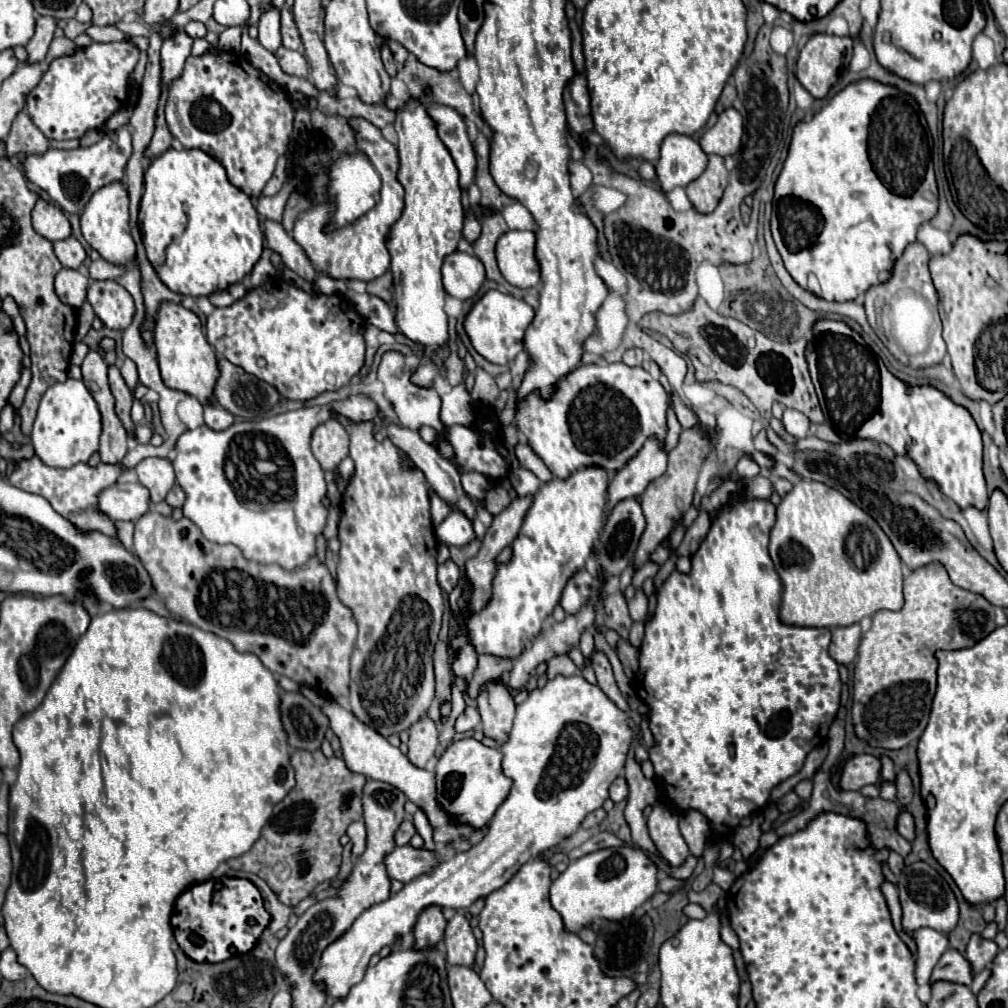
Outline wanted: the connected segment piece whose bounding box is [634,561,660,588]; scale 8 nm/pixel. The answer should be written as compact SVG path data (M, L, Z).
M652 561L647 562L640 567L634 574L634 587L642 587L647 578L653 578L658 572L660 566Z

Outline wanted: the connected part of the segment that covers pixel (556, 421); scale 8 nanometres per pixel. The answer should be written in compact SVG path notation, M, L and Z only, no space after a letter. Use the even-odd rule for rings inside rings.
M593 363L577 367L577 371L557 387L557 395L553 395L549 403L541 403L541 399L533 395L525 407L517 407L515 419L519 429L527 435L531 449L541 457L549 471L559 479L567 479L571 473L585 467L601 467L609 473L619 471L641 451L647 439L655 437L663 441L667 435L667 407L667 391L643 367L627 367L625 363Z

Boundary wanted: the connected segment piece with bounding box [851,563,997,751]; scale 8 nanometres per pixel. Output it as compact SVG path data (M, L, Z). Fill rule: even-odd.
M939 563L911 571L905 577L905 605L901 611L877 611L873 625L861 637L859 657L855 663L853 679L853 727L855 735L869 747L897 751L913 743L925 731L931 701L935 695L935 651L939 649L969 649L997 629L995 607L977 593L965 591L951 583L947 571Z

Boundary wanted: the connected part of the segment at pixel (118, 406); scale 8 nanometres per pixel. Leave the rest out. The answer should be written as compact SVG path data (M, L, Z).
M109 367L109 385L111 385L111 393L115 397L115 413L123 423L123 429L127 431L129 439L135 439L133 435L133 421L131 421L131 391L127 389L121 373L117 367Z

